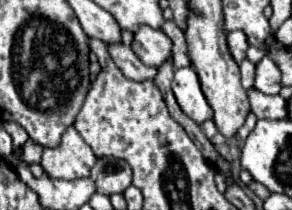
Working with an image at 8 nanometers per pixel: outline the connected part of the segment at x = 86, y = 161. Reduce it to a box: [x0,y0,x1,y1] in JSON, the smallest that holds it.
[40,126,96,180]

